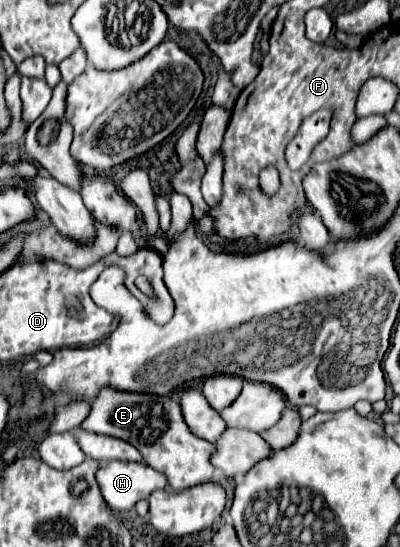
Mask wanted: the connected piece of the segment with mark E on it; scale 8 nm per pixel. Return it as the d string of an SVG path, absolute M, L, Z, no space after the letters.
M105 385L93 399L91 411L79 427L83 431L117 437L131 443L143 455L149 467L167 477L171 491L183 491L187 487L213 479L213 465L209 463L213 443L199 439L189 431L183 421L179 403L173 401L169 395L119 391Z

